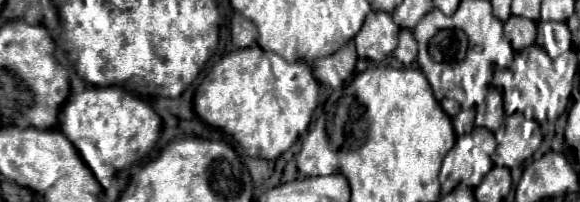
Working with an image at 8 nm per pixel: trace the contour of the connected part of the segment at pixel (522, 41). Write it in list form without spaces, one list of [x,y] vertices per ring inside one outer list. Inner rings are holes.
[[[511,16],[507,22],[503,22],[503,30],[505,30],[505,38],[511,42],[511,46],[517,52],[535,44],[537,24],[531,22],[531,20],[527,20],[527,18]]]

